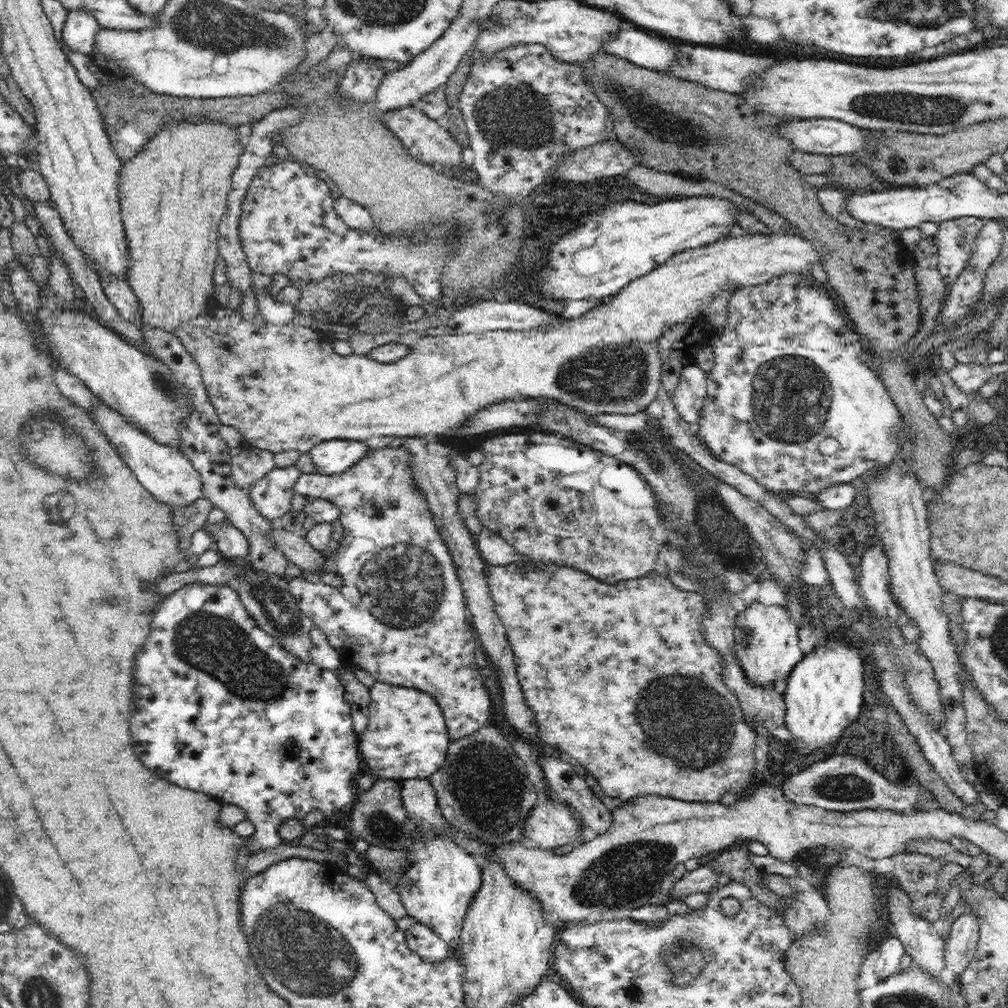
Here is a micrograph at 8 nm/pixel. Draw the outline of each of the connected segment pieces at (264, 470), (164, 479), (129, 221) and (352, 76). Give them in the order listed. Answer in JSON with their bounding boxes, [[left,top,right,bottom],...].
[[231,446,276,491],[96,400,203,509],[117,116,247,331],[342,51,388,101]]

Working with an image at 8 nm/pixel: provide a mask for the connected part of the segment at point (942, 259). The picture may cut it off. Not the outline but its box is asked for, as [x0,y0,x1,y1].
[935,216,986,283]

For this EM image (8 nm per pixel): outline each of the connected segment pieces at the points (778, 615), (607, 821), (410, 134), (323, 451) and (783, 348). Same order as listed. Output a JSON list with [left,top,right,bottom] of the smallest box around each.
[[735,601,802,685],[543,754,614,836],[384,105,461,166],[310,440,366,477],[698,270,902,494]]

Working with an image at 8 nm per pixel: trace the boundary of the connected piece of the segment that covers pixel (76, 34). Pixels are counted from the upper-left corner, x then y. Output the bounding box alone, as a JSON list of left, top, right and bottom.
[60,11,100,56]

